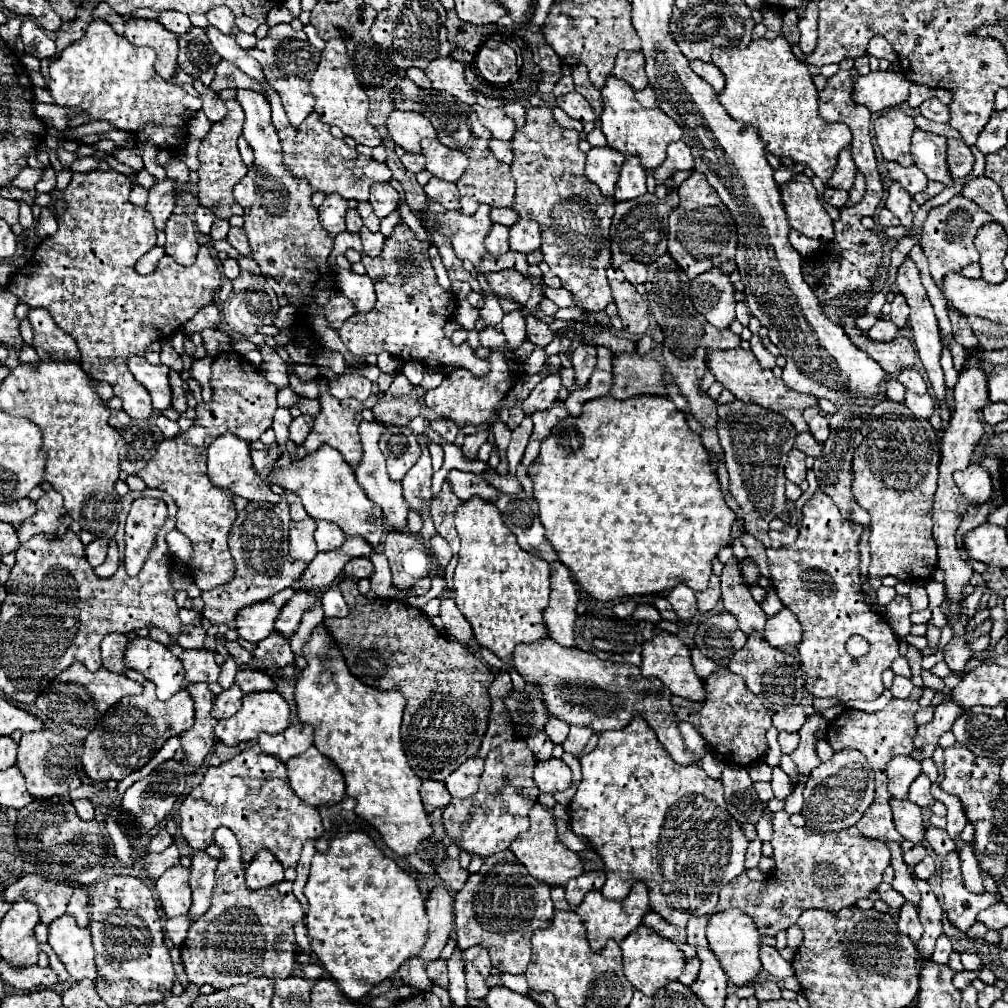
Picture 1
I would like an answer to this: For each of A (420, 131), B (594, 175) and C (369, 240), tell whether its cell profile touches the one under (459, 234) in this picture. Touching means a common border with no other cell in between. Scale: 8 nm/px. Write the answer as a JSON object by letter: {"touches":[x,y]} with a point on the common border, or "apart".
{"A":"apart","B":"apart","C":"apart"}

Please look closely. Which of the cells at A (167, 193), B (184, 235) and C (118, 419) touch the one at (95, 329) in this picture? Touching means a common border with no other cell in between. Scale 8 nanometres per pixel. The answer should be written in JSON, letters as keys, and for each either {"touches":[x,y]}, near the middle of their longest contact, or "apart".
{"A":{"touches":[152,218]},"B":{"touches":[182,264]},"C":{"touches":[123,409]}}

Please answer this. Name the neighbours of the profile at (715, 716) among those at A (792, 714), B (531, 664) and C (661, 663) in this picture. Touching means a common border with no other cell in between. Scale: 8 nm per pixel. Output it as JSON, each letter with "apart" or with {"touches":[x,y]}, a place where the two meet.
{"A":{"touches":[771,718]},"B":{"touches":[675,715]},"C":{"touches":[704,691]}}

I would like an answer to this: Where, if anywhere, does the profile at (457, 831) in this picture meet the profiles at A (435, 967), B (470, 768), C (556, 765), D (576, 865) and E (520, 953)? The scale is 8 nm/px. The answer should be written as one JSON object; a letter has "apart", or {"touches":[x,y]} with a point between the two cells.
{"A":"apart","B":{"touches":[477,785]},"C":{"touches":[534,779]},"D":{"touches":[528,826]},"E":{"touches":[496,853]}}

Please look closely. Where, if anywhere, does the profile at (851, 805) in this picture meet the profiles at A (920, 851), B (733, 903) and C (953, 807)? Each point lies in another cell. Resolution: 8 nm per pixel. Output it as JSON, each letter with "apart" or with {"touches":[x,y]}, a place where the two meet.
{"A":"apart","B":{"touches":[828,831]},"C":"apart"}

